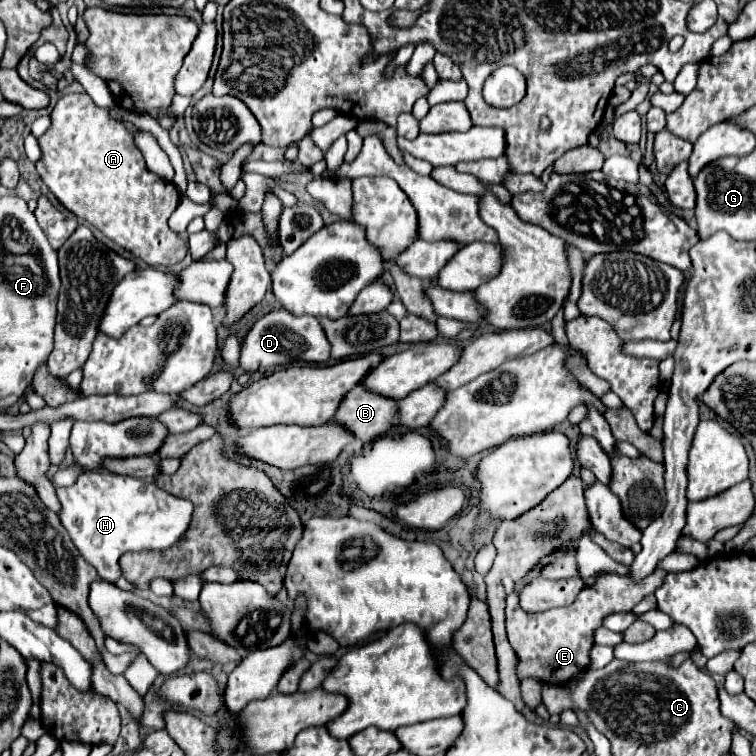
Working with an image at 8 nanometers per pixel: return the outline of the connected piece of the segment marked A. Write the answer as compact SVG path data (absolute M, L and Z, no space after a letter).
M70 93L58 99L56 107L52 109L52 127L38 139L38 145L42 149L42 157L36 163L36 171L68 211L80 219L86 219L110 241L128 249L134 257L140 257L152 267L170 267L186 257L188 243L168 227L168 219L180 203L176 185L158 177L146 167L146 161L126 127L114 121L110 113L98 107L86 93Z

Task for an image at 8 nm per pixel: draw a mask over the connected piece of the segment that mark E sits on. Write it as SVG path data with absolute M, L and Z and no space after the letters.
M656 569L642 585L630 583L630 579L608 573L602 575L594 585L584 587L572 605L550 609L546 613L526 613L518 603L518 595L508 595L506 599L506 631L508 641L518 657L516 675L518 679L536 679L548 685L564 685L576 679L590 665L590 649L594 645L594 631L602 627L602 621L612 613L628 613L638 601L664 583L668 571Z

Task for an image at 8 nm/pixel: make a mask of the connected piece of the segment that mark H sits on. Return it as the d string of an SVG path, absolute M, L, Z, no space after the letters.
M86 471L70 487L56 489L62 511L60 521L72 537L72 543L82 557L96 567L104 581L118 581L122 577L118 559L126 551L168 549L184 539L190 527L194 505L186 499L174 497L152 481L142 481L110 471Z

